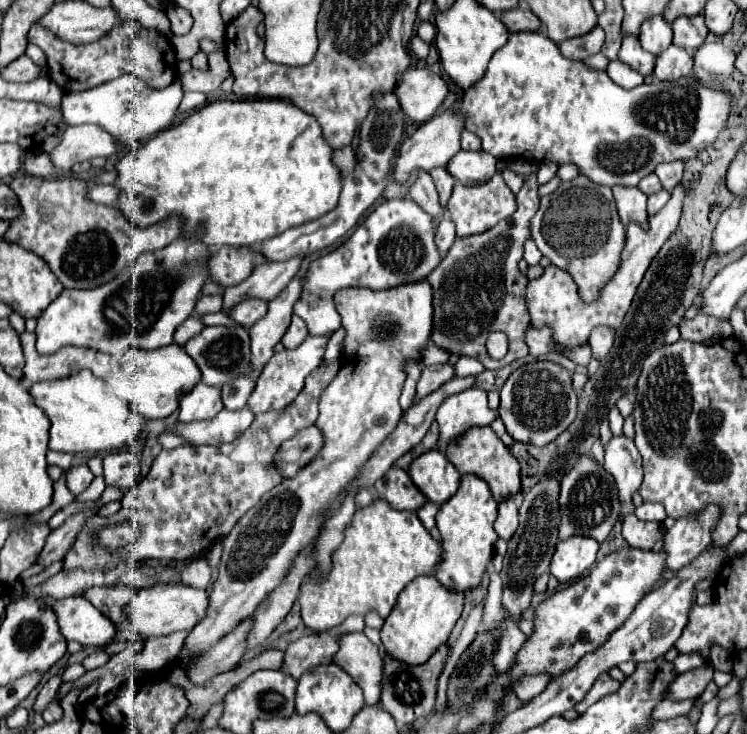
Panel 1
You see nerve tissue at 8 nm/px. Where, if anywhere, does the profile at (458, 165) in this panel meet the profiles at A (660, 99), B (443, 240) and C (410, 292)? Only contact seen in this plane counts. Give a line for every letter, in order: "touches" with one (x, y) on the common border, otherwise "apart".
A: touches (489, 153)
B: apart
C: apart

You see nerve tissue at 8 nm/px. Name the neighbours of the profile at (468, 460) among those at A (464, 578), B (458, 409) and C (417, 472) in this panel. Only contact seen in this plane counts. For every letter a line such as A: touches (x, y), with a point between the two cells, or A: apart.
A: touches (485, 482)
B: touches (466, 430)
C: touches (452, 464)

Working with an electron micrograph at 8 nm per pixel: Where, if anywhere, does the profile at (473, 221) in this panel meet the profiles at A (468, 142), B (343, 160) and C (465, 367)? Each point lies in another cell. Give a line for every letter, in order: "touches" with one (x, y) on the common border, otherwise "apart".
A: apart
B: apart
C: apart

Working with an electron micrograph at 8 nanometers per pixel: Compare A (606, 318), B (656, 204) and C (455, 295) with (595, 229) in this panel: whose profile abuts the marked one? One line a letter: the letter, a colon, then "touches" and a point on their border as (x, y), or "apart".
A: touches (604, 284)
B: apart
C: touches (532, 218)

